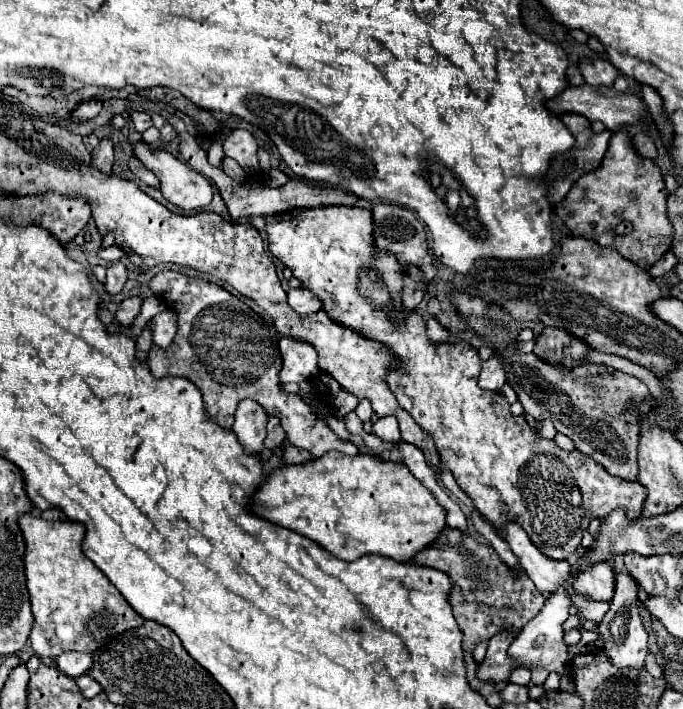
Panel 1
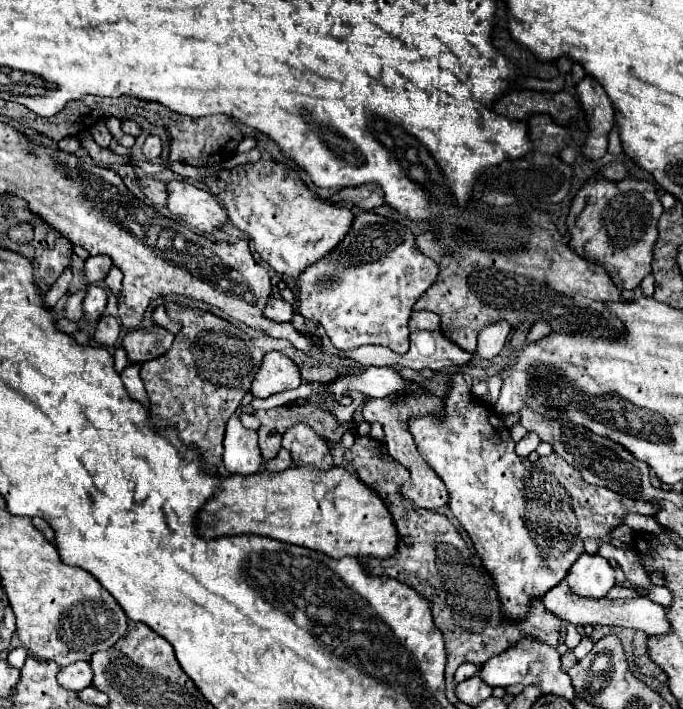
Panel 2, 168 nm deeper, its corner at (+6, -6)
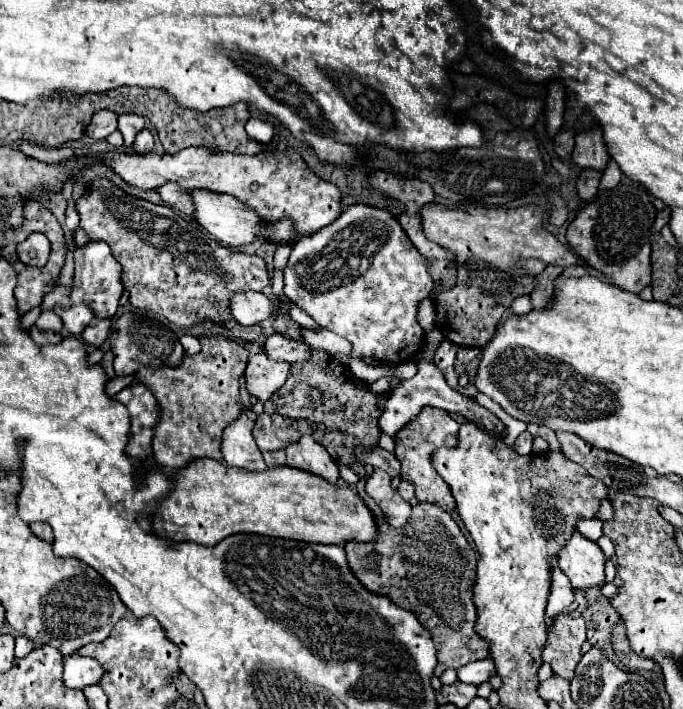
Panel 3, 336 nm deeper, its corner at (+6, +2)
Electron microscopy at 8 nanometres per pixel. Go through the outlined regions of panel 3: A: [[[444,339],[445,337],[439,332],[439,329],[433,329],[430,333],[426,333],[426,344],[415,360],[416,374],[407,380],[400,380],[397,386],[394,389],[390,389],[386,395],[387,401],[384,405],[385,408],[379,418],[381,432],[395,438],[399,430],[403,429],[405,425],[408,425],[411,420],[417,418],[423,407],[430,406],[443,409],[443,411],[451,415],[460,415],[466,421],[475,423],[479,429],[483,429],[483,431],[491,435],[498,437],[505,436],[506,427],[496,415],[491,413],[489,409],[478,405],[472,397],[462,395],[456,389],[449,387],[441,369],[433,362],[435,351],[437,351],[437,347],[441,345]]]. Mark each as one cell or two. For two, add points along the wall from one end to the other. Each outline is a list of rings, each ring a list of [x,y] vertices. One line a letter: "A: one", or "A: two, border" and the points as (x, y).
A: one

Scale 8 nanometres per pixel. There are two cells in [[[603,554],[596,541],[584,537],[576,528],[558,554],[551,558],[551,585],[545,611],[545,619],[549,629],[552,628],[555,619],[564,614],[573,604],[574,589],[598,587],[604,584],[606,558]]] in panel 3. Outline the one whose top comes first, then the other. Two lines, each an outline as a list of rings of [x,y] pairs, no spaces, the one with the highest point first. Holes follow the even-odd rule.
[[[577,528],[558,551],[558,566],[569,578],[574,589],[598,587],[604,584],[605,561],[596,541],[589,540]]]
[[[556,556],[551,558],[550,570],[551,585],[545,611],[545,619],[549,629],[552,628],[555,619],[564,614],[575,600],[574,588],[569,583],[567,575],[564,575],[559,569]]]

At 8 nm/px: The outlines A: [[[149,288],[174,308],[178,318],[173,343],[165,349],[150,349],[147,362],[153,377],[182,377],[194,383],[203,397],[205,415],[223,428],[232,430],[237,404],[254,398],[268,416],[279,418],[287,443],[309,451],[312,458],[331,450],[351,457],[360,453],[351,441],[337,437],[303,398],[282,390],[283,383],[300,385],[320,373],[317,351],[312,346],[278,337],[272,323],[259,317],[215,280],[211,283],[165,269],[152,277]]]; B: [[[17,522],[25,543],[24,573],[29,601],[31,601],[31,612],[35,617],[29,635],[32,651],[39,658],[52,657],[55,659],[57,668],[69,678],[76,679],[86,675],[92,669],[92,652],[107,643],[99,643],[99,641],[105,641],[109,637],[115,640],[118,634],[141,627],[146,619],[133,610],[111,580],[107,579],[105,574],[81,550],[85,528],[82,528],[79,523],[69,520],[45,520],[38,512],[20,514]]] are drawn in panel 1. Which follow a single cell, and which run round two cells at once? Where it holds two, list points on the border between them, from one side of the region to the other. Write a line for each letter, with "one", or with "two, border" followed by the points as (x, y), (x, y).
A: two, border (279, 337), (277, 349), (280, 363), (277, 370), (277, 378), (281, 384)
B: two, border (91, 654), (67, 650), (59, 654), (55, 659)

